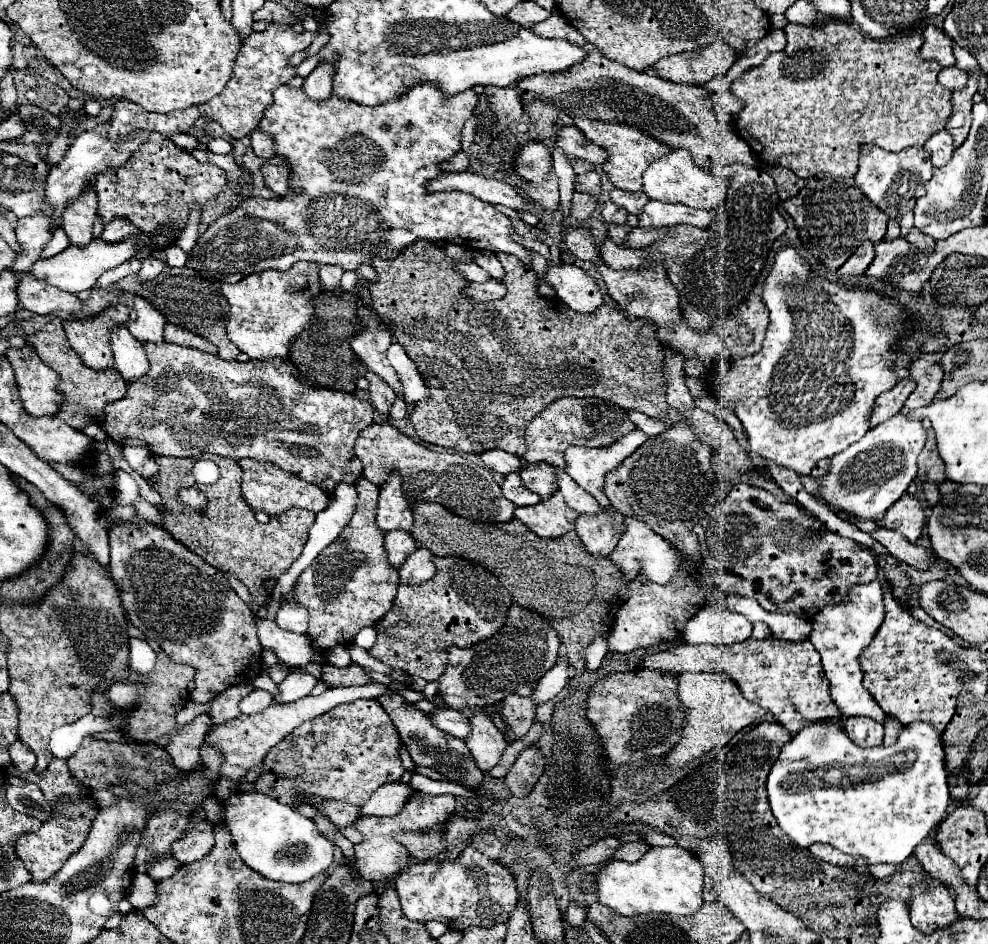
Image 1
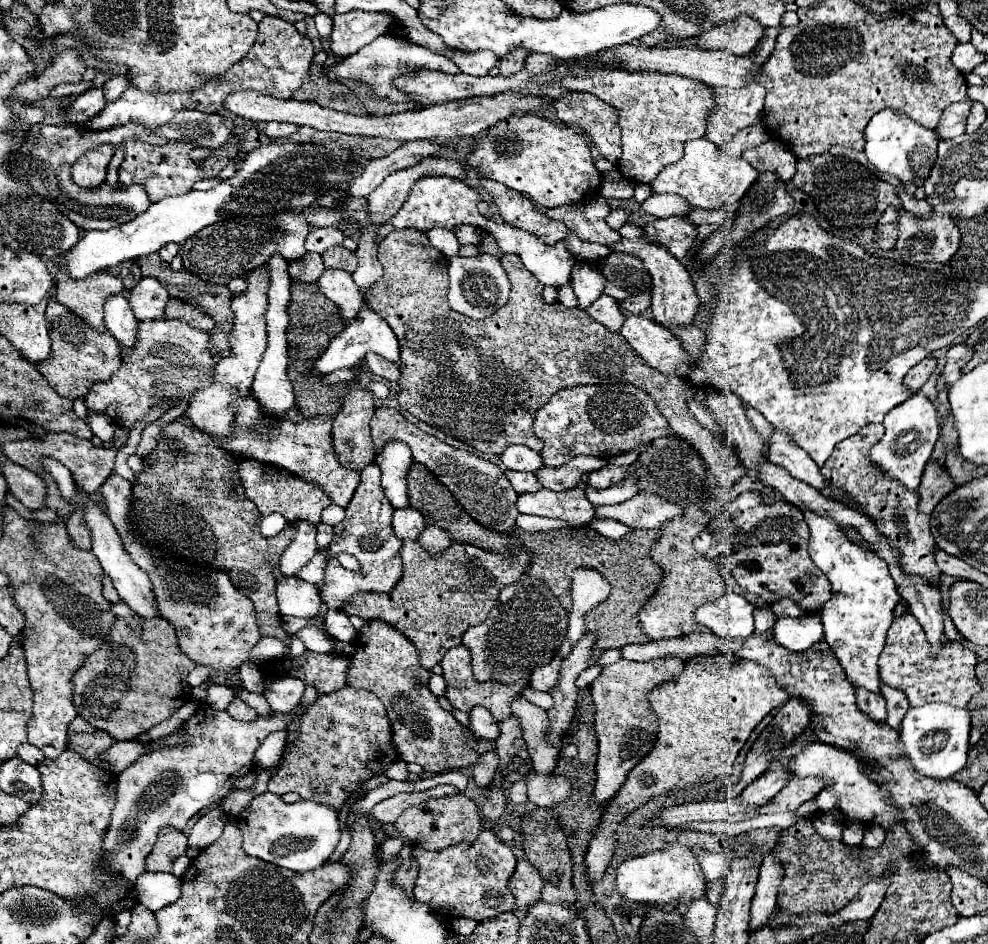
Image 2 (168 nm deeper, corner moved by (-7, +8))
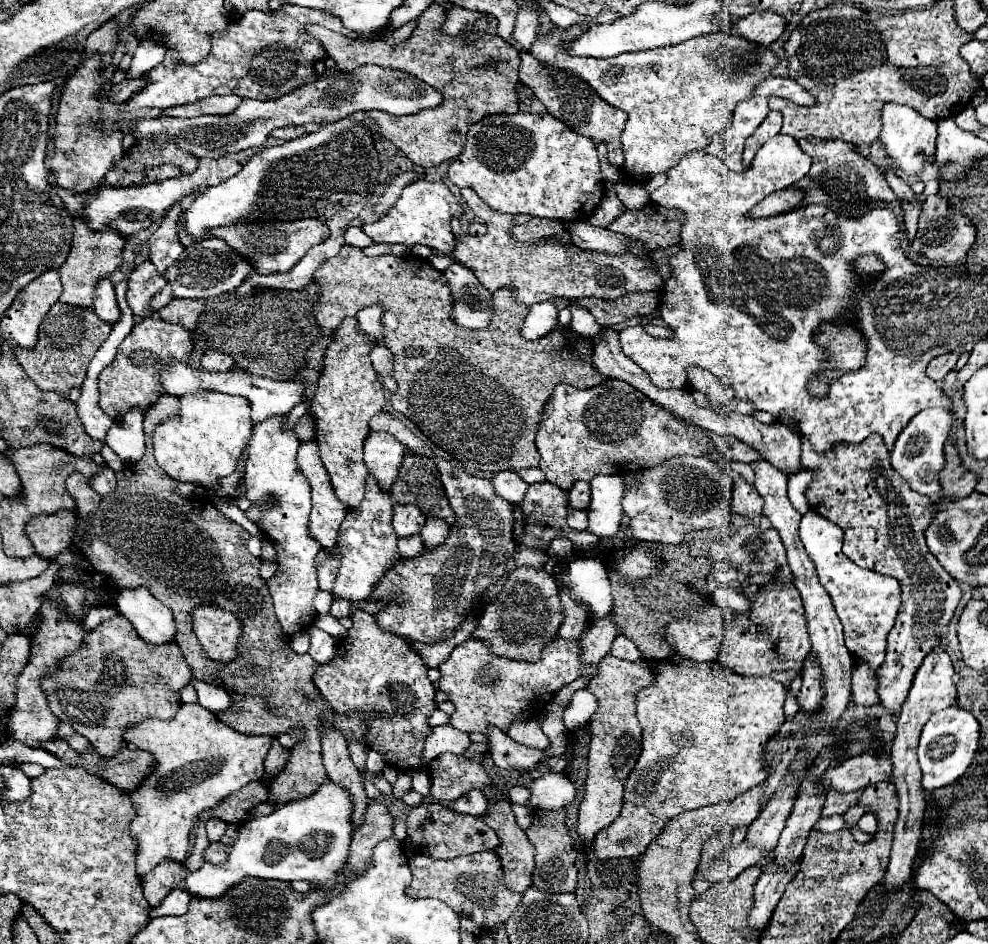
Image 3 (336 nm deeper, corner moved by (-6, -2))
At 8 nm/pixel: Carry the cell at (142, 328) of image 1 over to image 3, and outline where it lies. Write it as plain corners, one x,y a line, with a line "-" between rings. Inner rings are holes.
148,260
130,274
126,300
128,300
128,306
132,308
134,316
138,316
138,318
150,316
148,314
150,300
164,288
164,284
166,284
166,278
162,274
158,274

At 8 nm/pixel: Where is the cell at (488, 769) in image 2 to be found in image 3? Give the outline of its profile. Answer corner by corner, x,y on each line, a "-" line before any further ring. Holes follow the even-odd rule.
470,790
468,794
464,794
456,802
452,802
450,808
456,812
462,812
462,814
470,814
470,816
482,816
488,808
488,800
482,790

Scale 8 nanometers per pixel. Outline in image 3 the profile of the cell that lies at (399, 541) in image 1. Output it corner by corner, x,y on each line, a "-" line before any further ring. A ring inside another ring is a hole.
394,506
392,526
400,538
420,534
424,522
426,522
426,518
422,516
422,512
416,506

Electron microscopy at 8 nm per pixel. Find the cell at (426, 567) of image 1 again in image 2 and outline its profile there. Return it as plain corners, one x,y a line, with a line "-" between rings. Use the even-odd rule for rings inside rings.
429,524
429,526
419,534
419,542
421,542
421,546
423,546
427,552
431,552
431,554
439,554
439,552
443,552
443,550
447,550
447,548
451,546
449,534
447,534
443,528
433,526
433,524

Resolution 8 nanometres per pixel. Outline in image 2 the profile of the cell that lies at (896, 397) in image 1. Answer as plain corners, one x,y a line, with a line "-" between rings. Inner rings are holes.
925,358
925,360
921,360
905,376
905,386
911,388
911,390
919,390
927,382
927,378
933,374
935,366
937,366
937,358

